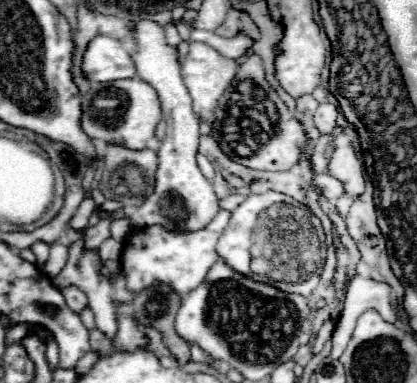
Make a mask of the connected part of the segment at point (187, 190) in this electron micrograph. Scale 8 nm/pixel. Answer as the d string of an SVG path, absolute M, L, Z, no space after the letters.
M138 20L132 26L132 36L136 42L136 50L132 54L132 60L136 64L136 74L144 82L148 82L160 96L162 118L166 120L166 138L158 146L160 164L156 172L156 188L142 206L132 208L128 220L132 228L148 228L160 224L172 232L202 230L218 214L220 200L214 194L212 184L200 172L196 162L198 144L200 144L200 120L192 112L192 98L182 82L178 48L166 42L164 28L152 20Z

